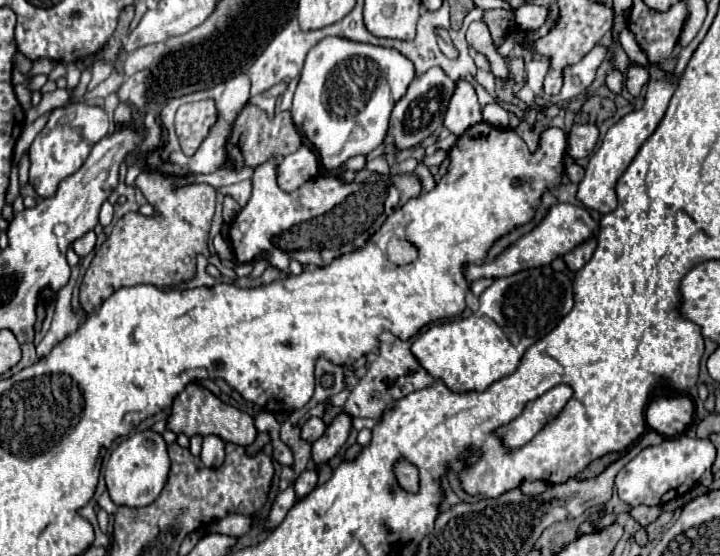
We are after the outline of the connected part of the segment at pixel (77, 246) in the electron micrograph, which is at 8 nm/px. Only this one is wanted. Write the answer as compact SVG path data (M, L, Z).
M91 230L91 232L87 232L83 238L79 238L79 240L75 240L73 242L73 250L75 250L75 254L77 256L87 256L91 250L93 250L93 246L95 246L95 232Z

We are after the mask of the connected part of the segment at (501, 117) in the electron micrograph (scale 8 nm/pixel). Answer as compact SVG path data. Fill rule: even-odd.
M493 102L493 104L483 106L483 120L485 120L487 124L505 128L505 126L509 124L509 114L507 114L507 110L503 110L497 102Z

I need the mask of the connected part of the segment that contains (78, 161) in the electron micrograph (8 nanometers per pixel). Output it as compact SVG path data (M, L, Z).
M69 102L67 106L51 110L45 128L37 134L29 148L29 184L41 198L55 196L59 182L81 168L93 144L97 144L107 132L109 116L101 106L91 106L87 102Z

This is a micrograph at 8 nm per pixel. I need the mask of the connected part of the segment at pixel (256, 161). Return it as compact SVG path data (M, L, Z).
M247 102L233 124L233 132L227 142L227 156L229 156L229 162L233 164L233 168L259 166L259 164L265 164L269 158L287 156L293 150L297 150L299 146L301 146L301 136L293 124L289 112L279 112L279 114L275 114L273 120L269 120L263 110L259 110L255 104Z

